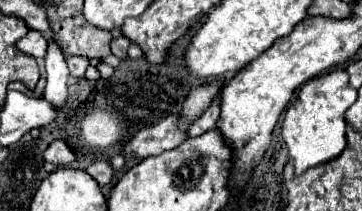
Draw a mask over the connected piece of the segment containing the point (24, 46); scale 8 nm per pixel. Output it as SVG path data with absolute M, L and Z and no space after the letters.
M29 31L25 37L21 37L17 41L17 49L31 55L31 57L45 57L45 51L47 51L47 41L43 39L41 33L37 31Z

